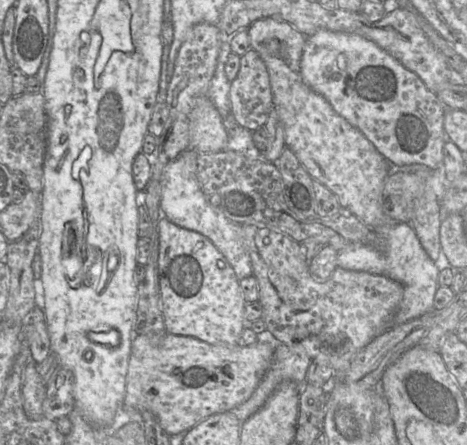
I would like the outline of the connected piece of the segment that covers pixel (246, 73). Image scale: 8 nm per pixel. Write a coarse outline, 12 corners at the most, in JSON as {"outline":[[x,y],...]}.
{"outline":[[252,48],[230,82],[232,119],[252,132],[273,109],[267,68]]}

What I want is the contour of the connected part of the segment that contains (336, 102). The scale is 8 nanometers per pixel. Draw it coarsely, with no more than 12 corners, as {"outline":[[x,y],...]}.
{"outline":[[357,34],[306,37],[304,83],[393,168],[443,166],[446,107]]}

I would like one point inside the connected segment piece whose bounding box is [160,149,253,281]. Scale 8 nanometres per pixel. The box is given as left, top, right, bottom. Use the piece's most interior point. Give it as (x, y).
(182, 202)

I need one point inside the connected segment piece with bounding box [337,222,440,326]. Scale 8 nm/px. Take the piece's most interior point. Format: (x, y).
(403, 259)

